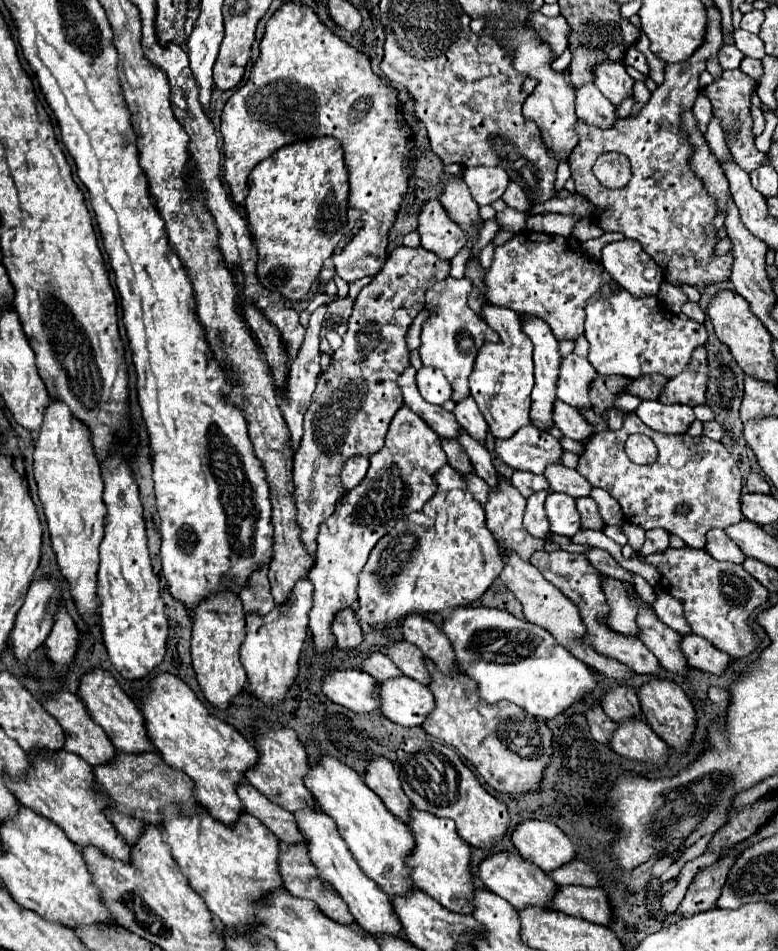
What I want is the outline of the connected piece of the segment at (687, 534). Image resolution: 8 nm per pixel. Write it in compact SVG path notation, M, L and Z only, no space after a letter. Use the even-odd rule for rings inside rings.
M634 412L624 416L620 430L606 430L594 436L586 444L576 470L592 486L602 488L612 498L616 498L628 522L638 524L644 530L664 528L670 534L680 536L690 548L702 548L710 528L726 528L744 518L740 512L742 476L734 458L720 442L714 442L706 436L692 438L688 432L658 434ZM636 432L654 440L658 448L658 458L654 464L638 466L626 456L624 442ZM682 504L688 508L686 514L678 512Z

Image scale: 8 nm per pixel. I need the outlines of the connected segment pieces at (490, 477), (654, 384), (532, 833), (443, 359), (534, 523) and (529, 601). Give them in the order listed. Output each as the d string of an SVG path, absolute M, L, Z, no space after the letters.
M464 428L458 430L458 442L470 456L474 472L482 480L486 480L488 486L494 486L494 482L498 482L498 480L496 480L496 470L494 470L494 464L492 464L492 458L490 458L490 452L486 450L486 446L480 440L470 438L470 434Z
M644 374L634 378L626 386L626 390L638 398L658 398L664 384L666 384L666 378L662 378L662 374Z
M522 820L512 832L512 844L520 856L544 872L550 872L574 858L574 846L558 826L542 820Z
M452 278L438 282L434 288L434 298L428 298L428 304L432 306L434 314L430 314L422 326L422 346L420 346L420 358L424 366L440 368L448 382L452 384L452 400L458 402L460 398L466 398L468 392L468 376L472 372L474 358L482 346L482 342L498 340L498 334L482 322L482 318L468 306L468 294L470 294L470 282L466 278Z
M548 490L534 492L528 498L528 506L524 514L524 528L536 538L546 538L546 534L550 532L550 524L546 522L546 512L544 512L546 496L548 496Z
M500 546L500 554L502 554L502 558L506 558L506 562L504 562L504 570L500 572L498 580L520 600L526 620L530 620L530 622L534 622L534 624L538 624L542 628L548 628L550 634L554 634L554 638L562 646L566 646L576 658L580 658L590 668L596 668L598 672L602 672L602 674L606 674L610 678L616 678L616 680L624 680L624 678L632 676L632 670L628 666L624 666L624 664L620 664L620 662L616 662L612 658L600 656L592 646L582 644L582 636L584 636L586 628L584 628L584 624L580 620L578 608L564 594L560 594L558 588L554 588L548 580L544 580L544 576L530 562L518 558L518 554L512 554L512 552L504 554L502 546Z

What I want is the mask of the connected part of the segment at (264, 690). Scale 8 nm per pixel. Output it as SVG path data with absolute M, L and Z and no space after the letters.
M302 578L292 588L288 600L274 606L266 616L258 612L246 614L246 638L240 646L240 660L248 674L250 692L266 704L276 704L286 696L298 672L298 656L308 632L308 614L312 608L314 586L310 578Z

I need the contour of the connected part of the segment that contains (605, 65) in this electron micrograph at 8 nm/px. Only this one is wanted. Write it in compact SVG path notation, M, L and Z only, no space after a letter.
M604 58L598 66L592 68L592 76L594 76L594 84L598 86L598 90L616 106L622 98L632 94L634 80L628 76L620 60Z

